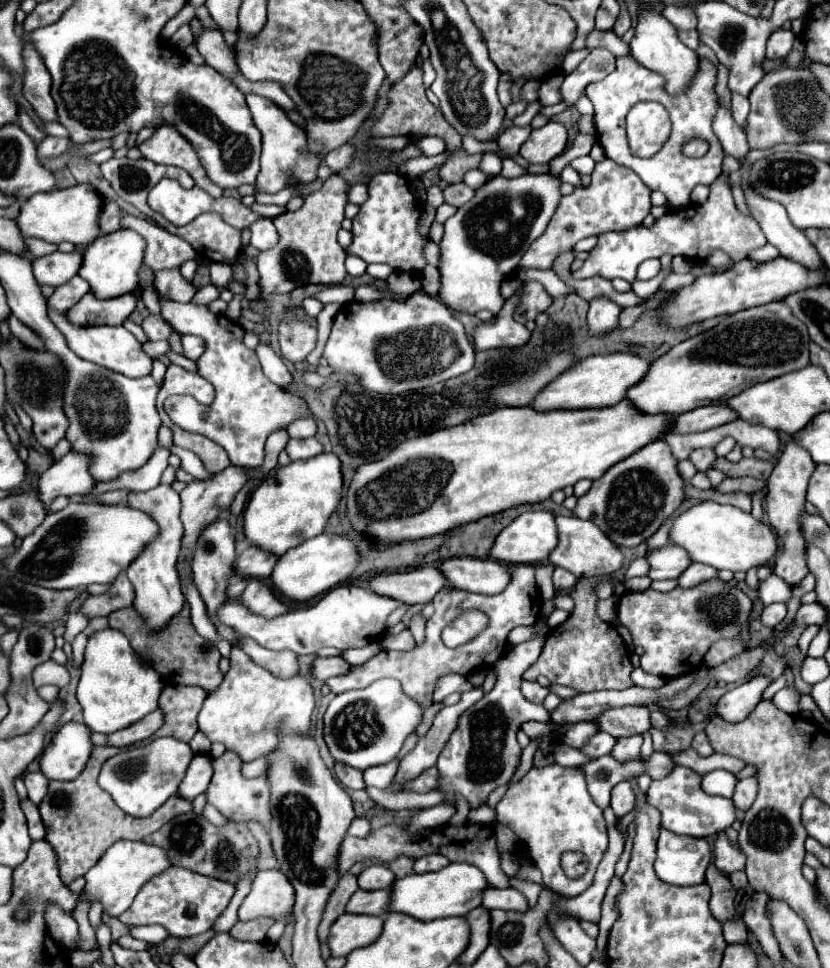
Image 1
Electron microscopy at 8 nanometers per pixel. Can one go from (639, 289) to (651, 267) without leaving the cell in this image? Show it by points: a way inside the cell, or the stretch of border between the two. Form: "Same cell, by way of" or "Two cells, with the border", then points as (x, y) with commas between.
Two cells, with the border (636, 279), (640, 281), (650, 280), (657, 276), (662, 269)

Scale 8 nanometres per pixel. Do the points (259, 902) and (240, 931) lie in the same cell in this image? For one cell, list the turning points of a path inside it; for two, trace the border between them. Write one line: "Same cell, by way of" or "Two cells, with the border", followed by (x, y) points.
Two cells, with the border (238, 920), (247, 922), (256, 918), (271, 918), (274, 921), (274, 924), (268, 930), (265, 941)

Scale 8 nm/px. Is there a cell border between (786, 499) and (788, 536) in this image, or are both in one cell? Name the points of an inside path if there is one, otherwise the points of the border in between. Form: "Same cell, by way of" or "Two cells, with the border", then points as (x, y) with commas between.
Same cell, by way of (789, 535)

